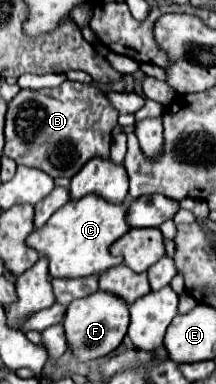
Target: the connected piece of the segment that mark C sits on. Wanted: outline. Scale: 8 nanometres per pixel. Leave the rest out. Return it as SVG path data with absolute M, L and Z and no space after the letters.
M84 196L84 200L70 200L58 212L54 212L42 228L36 228L26 238L26 244L50 260L52 278L80 278L90 274L102 274L104 270L122 264L120 258L114 258L110 254L110 244L130 230L126 222L126 212L126 204L104 204L100 196Z

